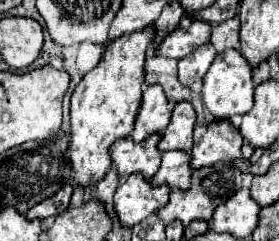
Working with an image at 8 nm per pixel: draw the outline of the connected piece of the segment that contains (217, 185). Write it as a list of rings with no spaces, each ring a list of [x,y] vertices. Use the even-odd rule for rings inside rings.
[[[218,163],[212,167],[196,169],[192,173],[192,187],[188,191],[170,193],[170,201],[166,207],[162,207],[162,211],[158,211],[158,219],[164,225],[170,225],[176,219],[182,221],[184,225],[190,225],[192,221],[198,221],[198,219],[210,221],[218,203],[224,203],[232,193],[236,193],[240,189],[240,183],[242,183],[242,171],[234,163]]]

